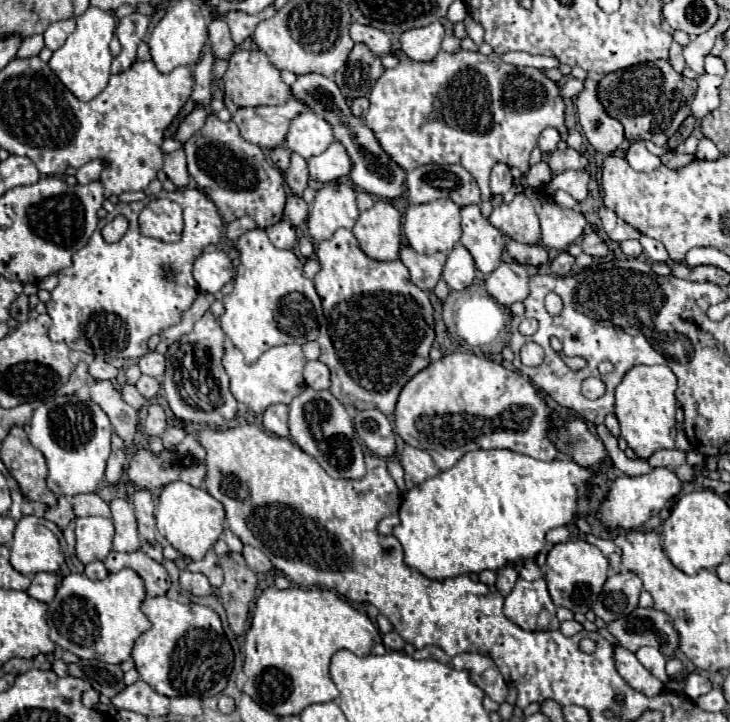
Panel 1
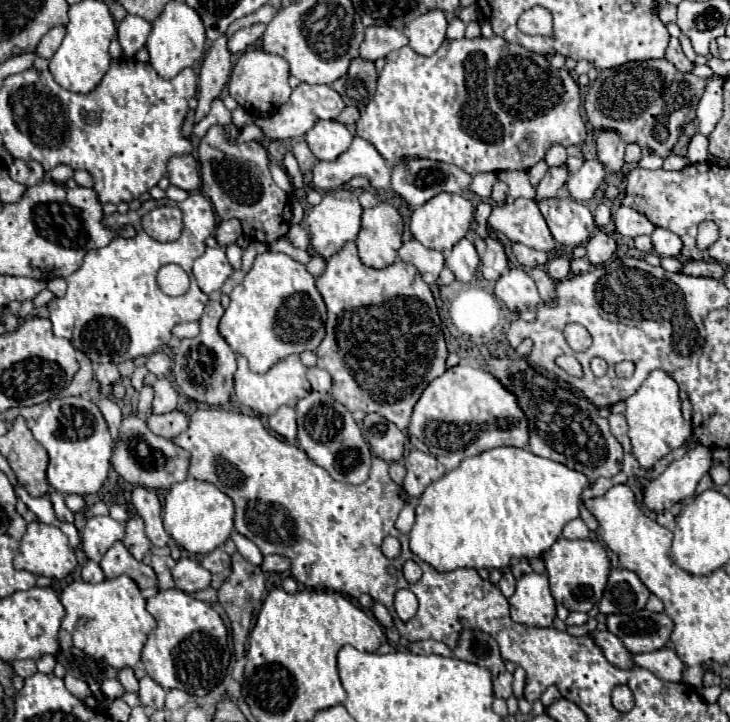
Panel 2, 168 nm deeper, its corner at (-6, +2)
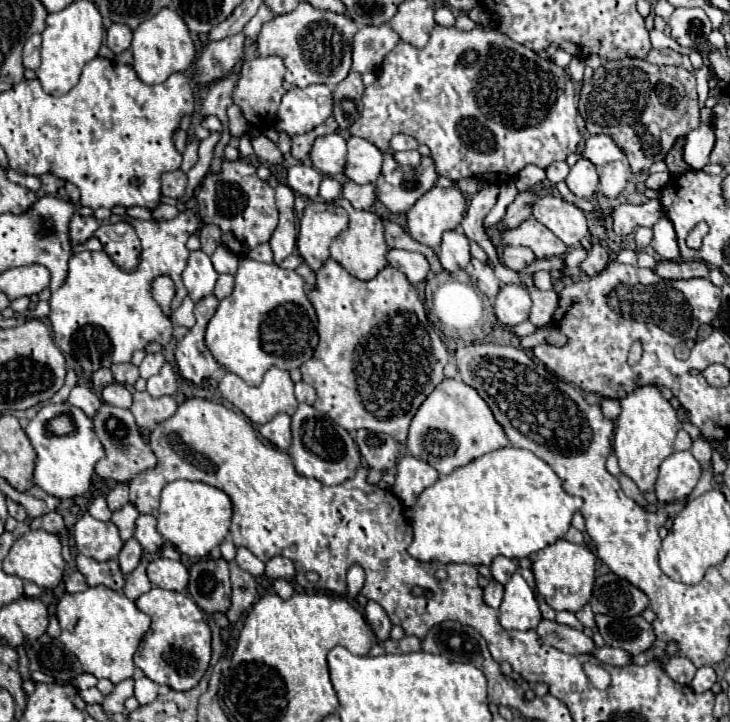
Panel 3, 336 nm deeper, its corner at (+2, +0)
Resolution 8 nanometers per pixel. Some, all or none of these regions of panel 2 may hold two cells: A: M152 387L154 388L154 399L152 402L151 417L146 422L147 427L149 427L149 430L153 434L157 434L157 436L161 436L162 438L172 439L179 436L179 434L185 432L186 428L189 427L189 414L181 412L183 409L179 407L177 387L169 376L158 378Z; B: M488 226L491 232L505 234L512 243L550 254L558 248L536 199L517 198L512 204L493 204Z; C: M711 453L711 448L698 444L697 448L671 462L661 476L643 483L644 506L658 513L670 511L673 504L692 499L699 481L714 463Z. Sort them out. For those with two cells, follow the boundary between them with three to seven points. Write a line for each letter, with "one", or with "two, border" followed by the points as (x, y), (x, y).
A: two, border (179, 408), (159, 414), (156, 412), (152, 413)
B: one
C: one

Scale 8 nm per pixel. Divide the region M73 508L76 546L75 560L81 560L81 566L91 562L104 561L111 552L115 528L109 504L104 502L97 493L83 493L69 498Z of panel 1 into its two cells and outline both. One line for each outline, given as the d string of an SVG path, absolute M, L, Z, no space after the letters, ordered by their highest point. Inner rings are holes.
M83 493L69 498L76 518L87 516L103 516L112 519L109 504L97 493Z
M87 516L74 519L76 525L75 536L75 560L81 560L81 566L91 562L104 561L111 552L113 537L115 537L115 528L112 519L103 518L103 516Z

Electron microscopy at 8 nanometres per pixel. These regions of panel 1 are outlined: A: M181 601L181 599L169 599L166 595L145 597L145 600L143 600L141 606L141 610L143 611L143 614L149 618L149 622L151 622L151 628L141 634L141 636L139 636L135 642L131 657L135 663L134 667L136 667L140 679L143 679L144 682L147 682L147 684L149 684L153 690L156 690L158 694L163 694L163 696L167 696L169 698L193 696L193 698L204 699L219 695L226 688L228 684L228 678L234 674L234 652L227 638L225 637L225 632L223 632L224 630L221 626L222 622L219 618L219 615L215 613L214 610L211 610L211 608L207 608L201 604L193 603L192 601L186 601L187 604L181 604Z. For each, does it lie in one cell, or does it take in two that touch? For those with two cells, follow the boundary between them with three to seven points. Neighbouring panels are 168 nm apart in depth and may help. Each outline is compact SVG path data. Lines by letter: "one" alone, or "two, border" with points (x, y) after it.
A: one

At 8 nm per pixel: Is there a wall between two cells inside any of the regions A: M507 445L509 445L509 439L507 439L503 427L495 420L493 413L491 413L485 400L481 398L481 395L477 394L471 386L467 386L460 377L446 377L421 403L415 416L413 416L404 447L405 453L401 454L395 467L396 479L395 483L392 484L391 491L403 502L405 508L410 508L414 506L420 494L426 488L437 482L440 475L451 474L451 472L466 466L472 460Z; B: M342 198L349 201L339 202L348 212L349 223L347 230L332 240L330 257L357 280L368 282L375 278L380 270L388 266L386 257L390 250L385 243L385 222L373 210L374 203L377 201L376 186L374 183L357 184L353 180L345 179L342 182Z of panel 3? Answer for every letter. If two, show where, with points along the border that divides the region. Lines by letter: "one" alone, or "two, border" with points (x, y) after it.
A: two, border (405, 452), (407, 451), (416, 457), (424, 459), (440, 474)
B: two, border (348, 202), (357, 209), (372, 210)

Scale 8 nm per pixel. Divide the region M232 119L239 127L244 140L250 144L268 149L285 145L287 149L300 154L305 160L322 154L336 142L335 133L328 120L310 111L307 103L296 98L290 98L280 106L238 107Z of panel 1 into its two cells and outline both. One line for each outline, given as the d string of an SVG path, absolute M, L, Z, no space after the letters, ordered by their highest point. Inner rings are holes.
M290 98L280 106L238 107L232 119L244 140L260 148L272 149L284 145L293 118L308 111L307 103Z
M308 111L293 118L284 145L309 160L325 152L333 142L336 142L335 133L328 120Z

